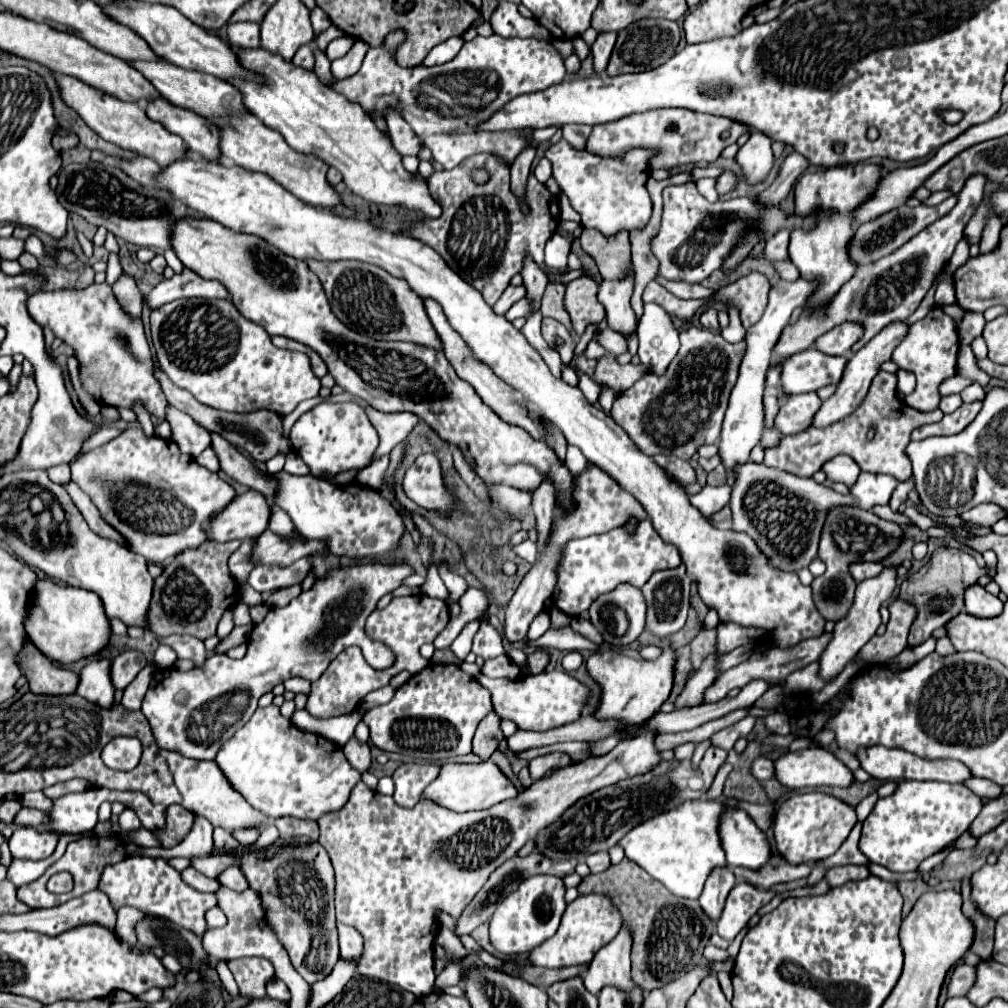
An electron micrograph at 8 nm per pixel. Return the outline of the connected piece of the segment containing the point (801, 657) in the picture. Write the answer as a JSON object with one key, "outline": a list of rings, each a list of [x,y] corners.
{"outline":[[[828,630],[822,636],[818,638],[811,638],[804,640],[793,646],[792,648],[786,648],[786,650],[780,650],[780,648],[770,648],[768,652],[754,652],[748,660],[744,660],[742,664],[738,664],[736,668],[730,668],[726,672],[722,672],[712,686],[706,688],[704,692],[704,702],[718,702],[722,698],[726,698],[726,694],[732,690],[732,688],[744,688],[748,682],[752,680],[766,680],[768,686],[780,686],[788,674],[792,674],[794,670],[800,670],[812,662],[818,662],[826,646],[828,640],[832,638],[832,632]]]}

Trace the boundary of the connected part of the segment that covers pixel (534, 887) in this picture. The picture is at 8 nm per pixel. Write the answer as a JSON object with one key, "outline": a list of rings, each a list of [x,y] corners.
{"outline":[[[532,876],[524,880],[516,892],[508,894],[496,908],[490,920],[490,942],[496,952],[504,956],[526,954],[532,948],[540,946],[544,940],[552,938],[558,930],[560,918],[566,910],[564,902],[564,884],[556,876]]]}

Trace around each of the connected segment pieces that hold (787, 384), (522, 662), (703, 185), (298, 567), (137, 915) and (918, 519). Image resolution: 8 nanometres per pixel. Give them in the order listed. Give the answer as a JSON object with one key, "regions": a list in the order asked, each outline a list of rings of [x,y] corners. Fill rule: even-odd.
{"regions":[[[[816,348],[790,356],[782,366],[782,388],[786,394],[814,392],[822,386],[838,384],[846,368],[844,356],[828,356]]],[[[509,649],[505,651],[506,655],[516,664],[520,665],[525,674],[529,673],[527,664],[527,655],[521,649]]],[[[702,178],[696,182],[697,189],[709,202],[716,202],[719,200],[719,194],[716,190],[716,179]]],[[[302,558],[294,566],[288,566],[288,568],[258,566],[248,574],[246,582],[258,592],[272,592],[272,590],[278,590],[282,586],[300,584],[304,580],[308,568],[310,568],[308,558]]],[[[122,908],[122,914],[118,914],[118,924],[116,924],[116,936],[130,946],[136,946],[136,930],[134,926],[142,920],[142,912],[134,912],[134,908]]],[[[908,506],[904,512],[902,512],[904,516],[908,516],[920,530],[926,530],[926,528],[930,528],[930,526],[946,526],[946,528],[952,528],[952,526],[948,526],[948,524],[938,524],[938,522],[934,522],[932,518],[928,518],[928,516],[924,516],[916,506]]]]}

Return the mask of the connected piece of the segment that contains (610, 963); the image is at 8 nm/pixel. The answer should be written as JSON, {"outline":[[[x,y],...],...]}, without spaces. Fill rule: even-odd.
{"outline":[[[626,928],[618,936],[600,948],[586,970],[586,990],[598,994],[598,986],[614,986],[622,992],[632,992],[638,984],[630,976],[630,946],[632,938]]]}

